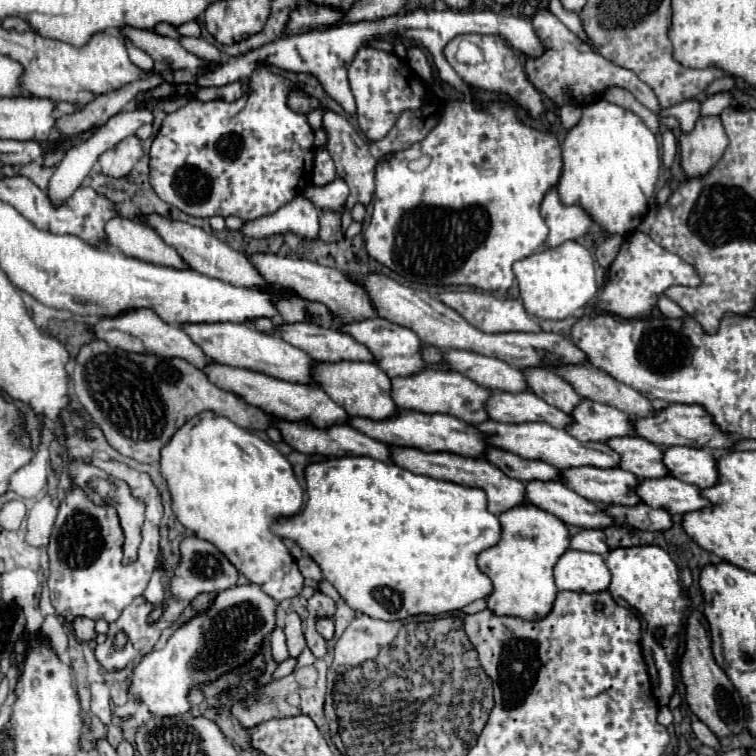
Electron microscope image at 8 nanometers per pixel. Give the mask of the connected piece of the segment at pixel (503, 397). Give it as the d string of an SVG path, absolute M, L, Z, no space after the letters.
M525 390L519 394L493 392L487 402L487 412L491 420L505 422L505 424L547 422L555 428L567 428L569 424L573 424L573 418L569 414L547 404L531 390Z

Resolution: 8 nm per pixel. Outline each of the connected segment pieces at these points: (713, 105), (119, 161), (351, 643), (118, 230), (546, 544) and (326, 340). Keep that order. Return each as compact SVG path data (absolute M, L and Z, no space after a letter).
M721 92L721 94L715 94L715 96L707 96L701 104L701 114L703 116L721 114L723 108L727 108L731 104L731 100L733 100L731 92Z
M127 136L115 148L101 154L101 158L99 158L101 172L105 176L113 176L113 178L127 176L133 170L133 166L139 162L141 156L143 156L141 140L137 136Z
M359 614L334 646L333 670L345 672L365 660L373 660L379 650L393 642L405 621L385 621Z
M113 218L105 226L107 244L117 246L123 254L137 260L149 260L151 264L165 264L167 268L189 268L187 262L165 244L163 238L149 226L131 222L127 218Z
M515 506L499 516L501 520L501 542L483 550L477 558L479 568L493 580L493 594L487 598L489 610L499 616L517 616L523 620L541 620L553 608L553 600L557 598L557 586L553 582L553 566L557 560L569 550L569 530L567 526L553 514L537 508L537 506Z
M281 320L275 322L277 322L275 334L279 334L285 342L309 352L309 356L313 356L313 360L317 362L343 362L343 360L375 362L369 348L345 332L321 328L311 322L299 324L285 324Z

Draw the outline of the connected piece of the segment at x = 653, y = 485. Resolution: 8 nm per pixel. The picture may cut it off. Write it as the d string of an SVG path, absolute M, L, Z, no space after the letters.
M673 476L643 480L637 486L637 494L647 506L663 508L669 510L671 514L687 514L711 506L709 500L703 498L699 486L687 484Z

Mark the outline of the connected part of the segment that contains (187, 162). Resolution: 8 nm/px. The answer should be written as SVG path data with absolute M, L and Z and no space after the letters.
M259 64L253 70L249 88L249 96L241 106L239 102L225 100L189 100L185 106L165 116L149 152L149 180L163 202L197 218L233 214L247 222L277 212L299 194L303 180L305 186L311 182L315 158L313 130L309 128L305 114L297 114L287 106L291 82L273 74L269 66Z

